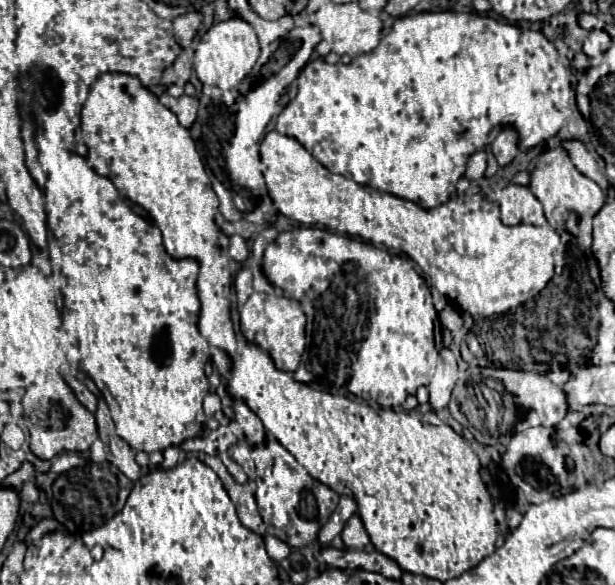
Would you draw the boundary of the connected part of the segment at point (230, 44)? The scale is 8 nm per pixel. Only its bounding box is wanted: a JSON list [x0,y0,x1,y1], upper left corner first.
[195,17,259,89]

